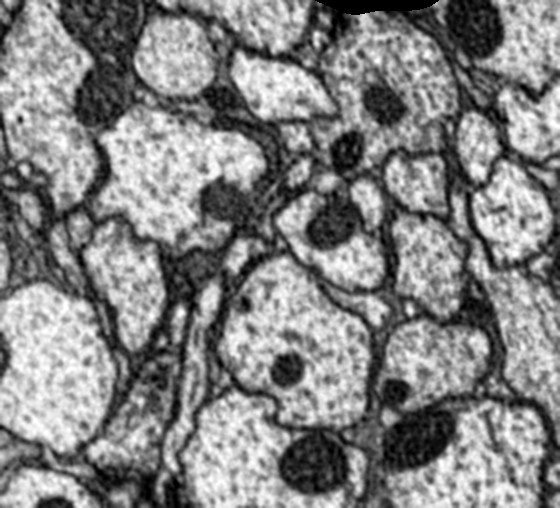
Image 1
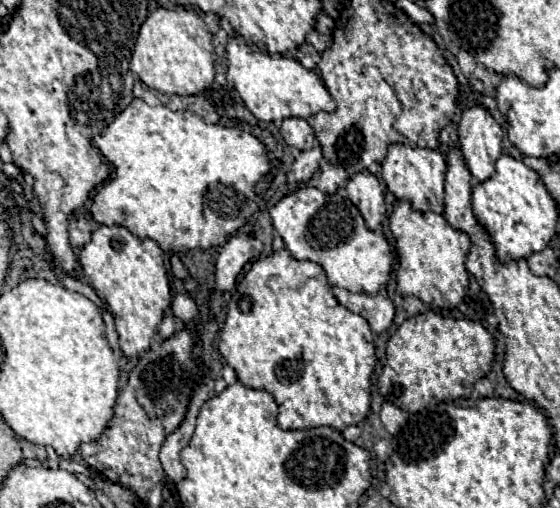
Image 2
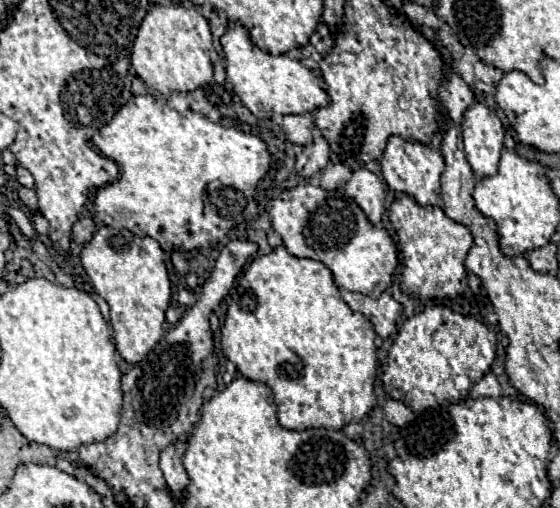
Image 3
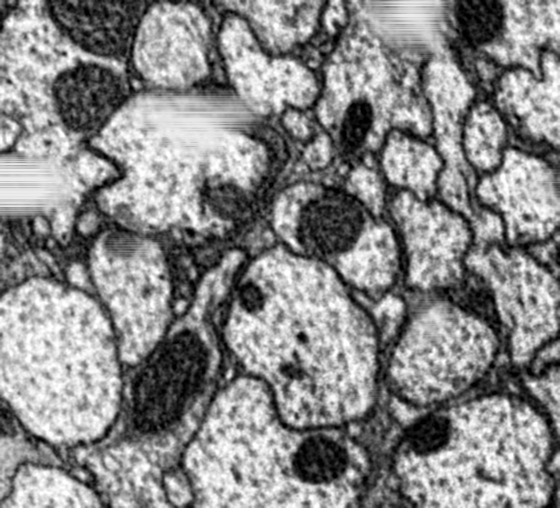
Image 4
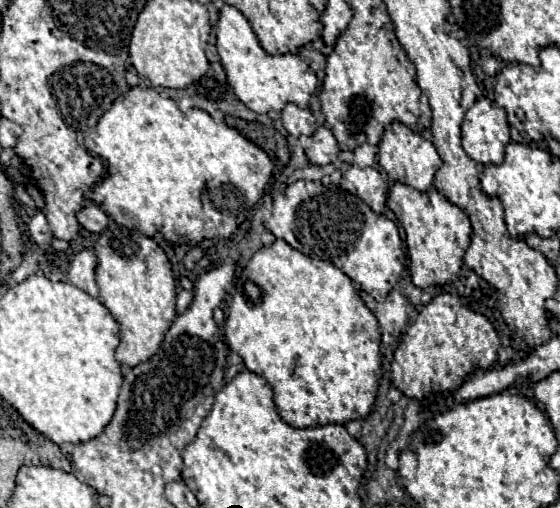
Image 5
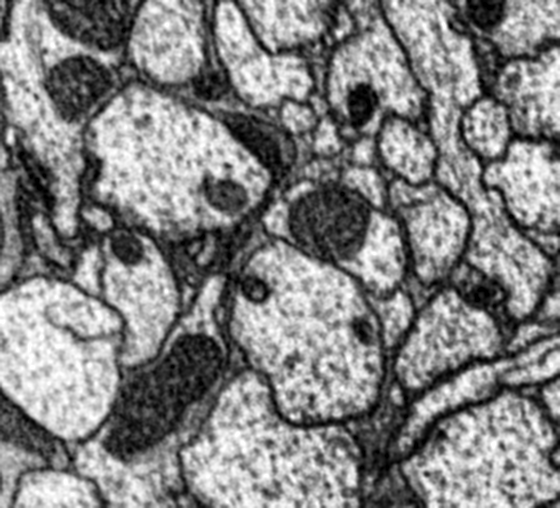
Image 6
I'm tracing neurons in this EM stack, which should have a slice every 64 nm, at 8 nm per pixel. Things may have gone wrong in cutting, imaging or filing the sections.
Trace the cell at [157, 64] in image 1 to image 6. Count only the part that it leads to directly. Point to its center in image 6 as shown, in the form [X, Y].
[168, 42]

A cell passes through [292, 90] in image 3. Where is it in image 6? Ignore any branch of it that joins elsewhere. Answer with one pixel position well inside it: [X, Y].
[262, 80]

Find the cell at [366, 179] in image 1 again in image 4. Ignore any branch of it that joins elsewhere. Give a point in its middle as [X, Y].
[365, 184]

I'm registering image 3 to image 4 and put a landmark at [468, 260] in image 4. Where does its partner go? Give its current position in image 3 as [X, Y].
[468, 260]

